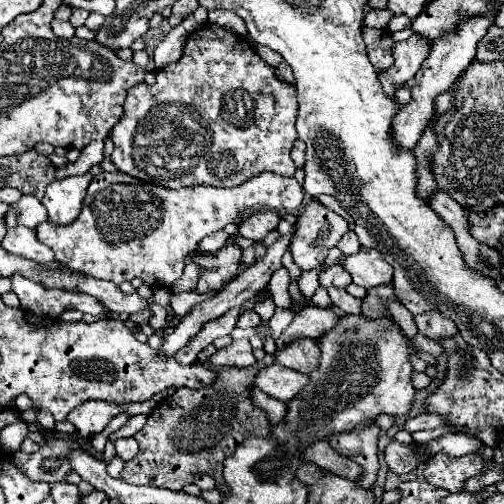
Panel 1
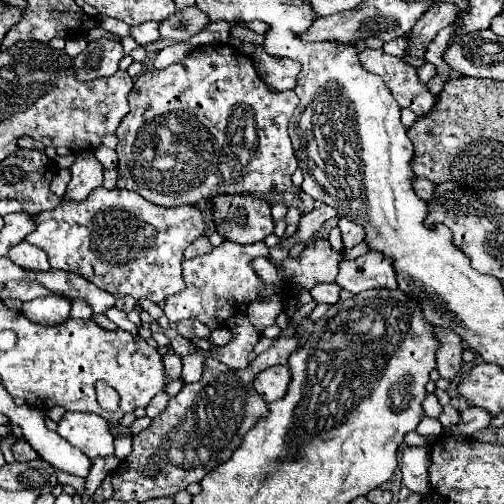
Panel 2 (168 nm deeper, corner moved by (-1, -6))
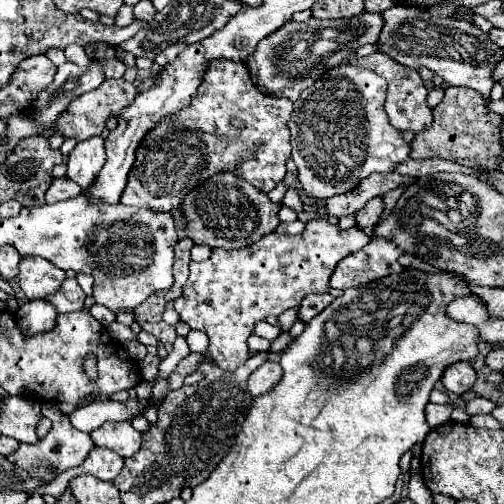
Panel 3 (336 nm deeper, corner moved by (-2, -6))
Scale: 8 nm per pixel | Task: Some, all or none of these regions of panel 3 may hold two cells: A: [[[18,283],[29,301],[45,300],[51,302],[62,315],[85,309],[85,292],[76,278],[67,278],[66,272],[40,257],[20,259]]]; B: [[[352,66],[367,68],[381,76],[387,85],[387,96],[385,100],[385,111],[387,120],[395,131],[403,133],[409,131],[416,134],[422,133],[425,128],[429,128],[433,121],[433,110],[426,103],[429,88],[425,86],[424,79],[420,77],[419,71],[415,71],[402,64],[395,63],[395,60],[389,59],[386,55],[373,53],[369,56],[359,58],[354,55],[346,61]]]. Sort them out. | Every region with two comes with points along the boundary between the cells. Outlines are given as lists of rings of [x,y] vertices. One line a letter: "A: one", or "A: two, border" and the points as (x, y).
A: two, border (67, 279), (57, 290), (47, 299)
B: one

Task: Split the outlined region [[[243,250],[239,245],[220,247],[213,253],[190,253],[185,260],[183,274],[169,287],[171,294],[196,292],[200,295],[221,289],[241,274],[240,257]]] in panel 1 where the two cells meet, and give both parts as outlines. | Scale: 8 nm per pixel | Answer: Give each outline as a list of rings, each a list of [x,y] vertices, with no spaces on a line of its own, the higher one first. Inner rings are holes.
[[[239,245],[220,247],[213,253],[196,252],[193,262],[201,269],[194,292],[200,295],[221,289],[241,274],[240,257],[243,250]]]
[[[190,253],[184,258],[185,267],[182,268],[182,277],[169,287],[171,294],[192,292],[194,288],[197,287],[197,279],[200,278],[201,269],[198,268],[196,262],[193,262],[193,257],[194,253]]]

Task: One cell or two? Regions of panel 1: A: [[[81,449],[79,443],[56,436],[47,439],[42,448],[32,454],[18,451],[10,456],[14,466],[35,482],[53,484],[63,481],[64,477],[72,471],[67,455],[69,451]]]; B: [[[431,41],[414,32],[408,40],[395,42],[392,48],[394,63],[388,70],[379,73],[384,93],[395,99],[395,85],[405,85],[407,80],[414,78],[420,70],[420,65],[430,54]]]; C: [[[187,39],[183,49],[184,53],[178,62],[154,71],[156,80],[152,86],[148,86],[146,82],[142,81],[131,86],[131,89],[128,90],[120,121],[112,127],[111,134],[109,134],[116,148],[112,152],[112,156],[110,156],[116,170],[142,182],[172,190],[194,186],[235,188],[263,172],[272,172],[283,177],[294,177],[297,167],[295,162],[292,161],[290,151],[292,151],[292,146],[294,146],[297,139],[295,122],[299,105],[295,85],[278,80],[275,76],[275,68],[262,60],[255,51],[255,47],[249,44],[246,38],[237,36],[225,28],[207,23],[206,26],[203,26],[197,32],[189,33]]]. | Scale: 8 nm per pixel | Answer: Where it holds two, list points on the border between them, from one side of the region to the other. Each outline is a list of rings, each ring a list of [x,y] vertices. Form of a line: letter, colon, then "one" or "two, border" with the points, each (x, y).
A: one
B: one
C: one

